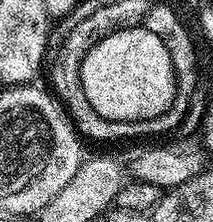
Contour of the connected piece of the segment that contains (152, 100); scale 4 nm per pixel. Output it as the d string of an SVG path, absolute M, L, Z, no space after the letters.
M144 26L120 29L91 46L82 60L81 84L96 113L119 122L159 118L171 106L177 89L175 66L163 38Z

